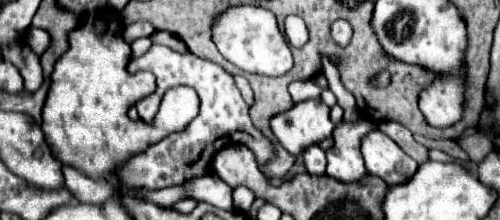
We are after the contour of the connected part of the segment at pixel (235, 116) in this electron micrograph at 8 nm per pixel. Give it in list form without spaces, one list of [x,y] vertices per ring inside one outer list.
[[[152,46],[144,56],[134,58],[128,64],[128,70],[148,70],[156,76],[156,90],[136,102],[138,114],[144,122],[154,120],[164,92],[178,84],[188,84],[188,86],[196,88],[202,104],[200,104],[198,118],[194,118],[184,130],[168,134],[158,144],[152,144],[146,152],[134,156],[126,164],[126,168],[118,170],[118,176],[126,186],[142,186],[148,190],[158,190],[158,188],[182,184],[194,176],[202,176],[208,172],[212,156],[220,148],[224,148],[224,144],[246,144],[256,154],[258,164],[264,164],[266,158],[270,156],[270,140],[264,138],[252,126],[250,116],[248,116],[248,106],[242,100],[240,90],[234,84],[234,78],[222,66],[218,66],[210,60],[198,58],[190,52],[178,54],[178,52],[170,50],[168,46]]]

